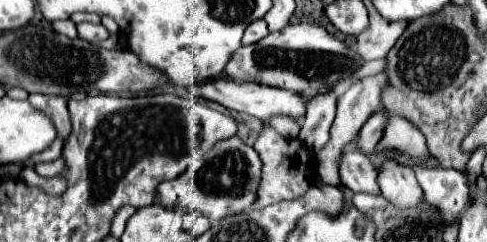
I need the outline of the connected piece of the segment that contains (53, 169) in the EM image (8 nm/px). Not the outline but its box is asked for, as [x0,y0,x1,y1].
[35,158,63,178]

